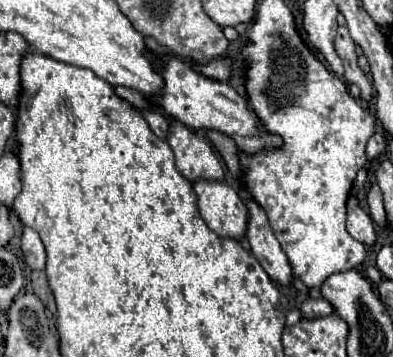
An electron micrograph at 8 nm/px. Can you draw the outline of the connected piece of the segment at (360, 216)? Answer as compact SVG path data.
M350 194L348 198L348 222L346 228L350 232L352 238L356 238L358 242L372 246L376 242L376 232L374 232L374 222L368 216L368 212L364 212L358 204L356 194Z

